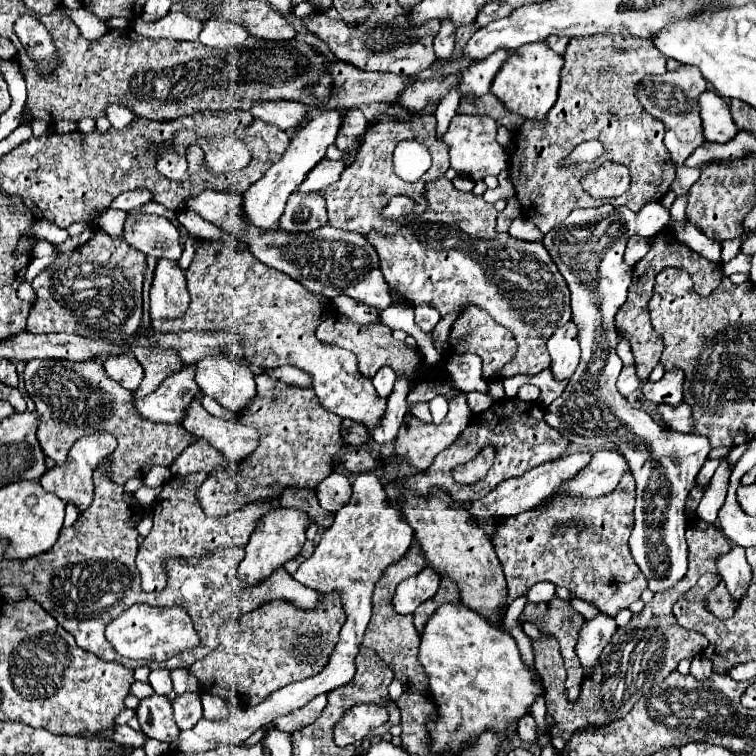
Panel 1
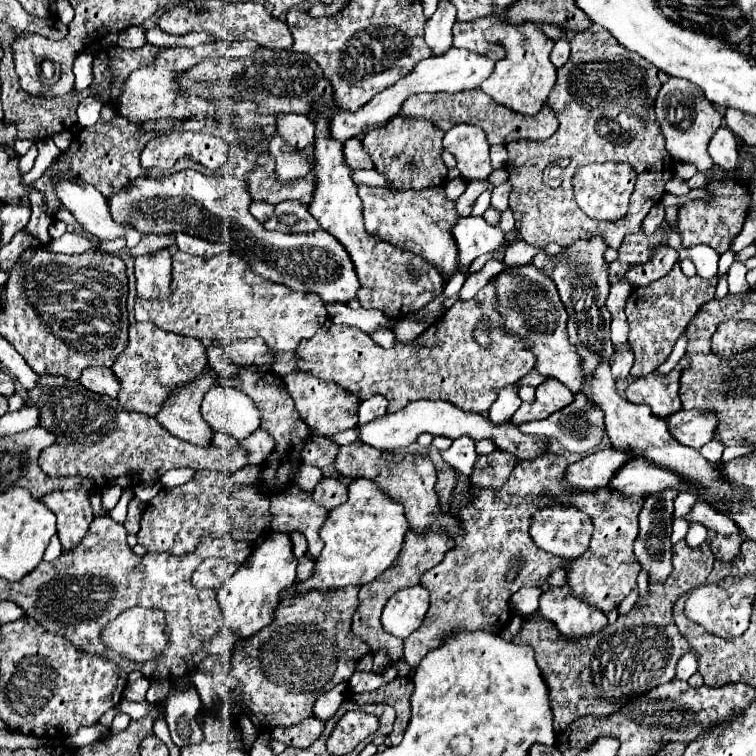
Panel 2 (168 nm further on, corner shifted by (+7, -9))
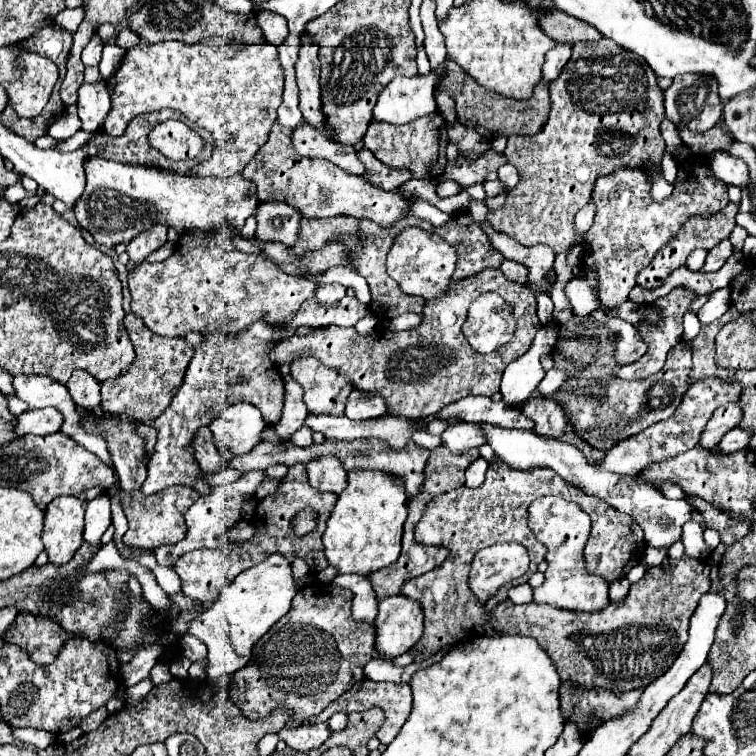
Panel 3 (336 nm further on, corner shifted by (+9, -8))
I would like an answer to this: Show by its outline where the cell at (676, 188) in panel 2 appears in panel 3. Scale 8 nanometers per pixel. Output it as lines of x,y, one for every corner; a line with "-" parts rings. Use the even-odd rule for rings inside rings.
664,150
664,156
662,156
662,174
664,178
672,184
676,180
676,172
678,172
678,164
676,160
672,158
672,154
668,150

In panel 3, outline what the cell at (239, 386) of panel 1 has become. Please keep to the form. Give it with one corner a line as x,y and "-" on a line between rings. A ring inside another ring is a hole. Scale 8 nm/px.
234,404
218,414
210,428
220,450
228,448
234,456
242,456
248,454
256,444
260,444
266,422
256,406

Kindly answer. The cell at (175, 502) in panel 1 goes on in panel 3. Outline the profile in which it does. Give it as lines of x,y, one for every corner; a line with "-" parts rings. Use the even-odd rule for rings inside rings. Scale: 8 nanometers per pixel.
178,486
178,488
168,488
164,492
144,496
140,490
134,490
132,494
122,492
120,502
122,510
128,520
128,532
124,534
124,544
126,546
146,546
146,548
158,548
162,544
176,544
186,536
186,524
184,524
184,514
192,506
192,502
198,500
198,492

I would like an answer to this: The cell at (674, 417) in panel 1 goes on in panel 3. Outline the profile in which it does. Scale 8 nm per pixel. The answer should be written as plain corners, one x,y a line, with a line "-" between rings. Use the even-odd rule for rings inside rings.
740,402
720,406
720,408
714,412
714,418
710,418
706,430
702,432
700,446
702,446
702,448
714,448
728,430
738,428
740,420
742,420
742,404
740,404

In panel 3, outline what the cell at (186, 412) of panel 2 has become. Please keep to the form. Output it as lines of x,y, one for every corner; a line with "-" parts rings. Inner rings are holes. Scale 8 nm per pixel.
204,426
202,430
198,430
198,442
194,442
194,450
196,450
196,458
204,474
216,474
226,466
222,464
224,460
218,448
214,446
214,436
210,428

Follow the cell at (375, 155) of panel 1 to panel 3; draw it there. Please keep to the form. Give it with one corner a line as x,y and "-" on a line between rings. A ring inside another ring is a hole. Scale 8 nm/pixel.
428,114
418,120
412,120
402,126
386,124
386,122
370,122
368,132
364,136
366,148
388,168
406,168
412,170
414,178
438,178
446,166
446,120
440,120
440,114

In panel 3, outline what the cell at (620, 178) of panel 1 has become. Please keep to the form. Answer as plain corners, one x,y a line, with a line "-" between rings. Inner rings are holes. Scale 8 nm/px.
690,154
688,160
678,164
678,176
674,180
674,190
672,196
656,202
650,196
650,180
646,178
646,172
642,168
622,168
616,170
614,174
606,176
606,178
598,178
596,186
594,186
594,194
592,200
596,204
596,218
592,228
586,232
584,238
584,254
582,254
582,266
590,268
596,272
598,276
598,296
602,300
604,306
620,306
624,300
628,300
628,292
636,286
636,276
638,272
652,262
652,258
656,256
656,252
666,246
666,242
682,228
682,224
692,218
692,216
700,216
700,218
710,218
714,214
718,214
722,208
728,206
728,186
724,182
720,182
710,166
710,156
702,156
702,154

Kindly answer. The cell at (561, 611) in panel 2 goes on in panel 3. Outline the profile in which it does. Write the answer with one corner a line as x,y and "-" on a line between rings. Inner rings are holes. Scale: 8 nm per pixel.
544,496
532,502
530,506
530,528
536,538
548,548
546,562
548,570
544,572
544,584
534,588
534,602
546,602
558,608
576,610
576,612
594,612
602,610
608,600
608,582
602,576
586,572
584,546
591,531
591,518
574,502

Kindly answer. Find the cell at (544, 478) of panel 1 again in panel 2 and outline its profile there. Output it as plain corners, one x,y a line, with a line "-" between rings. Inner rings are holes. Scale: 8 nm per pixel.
600,449
572,465
564,471
564,483
574,491
592,491
598,487
606,487
606,481
614,475
616,467
622,467
632,455
610,449

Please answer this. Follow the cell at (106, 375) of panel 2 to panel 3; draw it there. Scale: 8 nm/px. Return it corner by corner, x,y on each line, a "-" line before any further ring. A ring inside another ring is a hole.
74,372
70,380
66,382
66,388
80,410
92,410
100,404
100,384
90,378
90,374
84,372

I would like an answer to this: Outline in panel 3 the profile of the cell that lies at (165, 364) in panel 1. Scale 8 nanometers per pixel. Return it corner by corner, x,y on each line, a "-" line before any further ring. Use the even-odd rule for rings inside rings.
132,312
124,316
124,328
134,344
136,362
122,378
114,382
106,382
100,388
102,408
114,414
128,414
140,422
154,422
170,404
172,396
178,392
184,380
184,372
194,354
194,348
184,342
184,338
168,338
158,336
146,328
146,324
134,316

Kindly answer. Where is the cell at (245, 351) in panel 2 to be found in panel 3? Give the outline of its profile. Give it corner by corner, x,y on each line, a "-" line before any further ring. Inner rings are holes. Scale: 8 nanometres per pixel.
408,226
406,230
402,230
398,234
398,238
394,240
394,246
388,254
388,274
400,284
400,288
406,294
420,294
426,298
426,306
422,312
422,322
420,326
416,326
414,330
408,332
392,332
388,328
374,328
368,336
360,336
354,328
340,328
340,326
325,326
316,328
310,336
292,336
292,338
284,338
282,342
274,344
270,350
270,358
276,364
282,362
292,362
294,358
302,358
304,354
312,354
314,358
318,358
322,364
336,368
340,372
344,372
350,382
354,386
358,386
358,390
366,390
366,392
374,392
374,394
382,394
382,398
386,398
388,406
392,412
400,414
400,416
408,416
408,418
426,418
426,416
434,416
442,406
456,402
464,396
492,396
494,392
500,390
500,378
504,368
514,360
520,358
522,354
526,354
526,350
530,348
536,330
542,328
542,322
536,316
536,294
518,282
508,280
500,270
484,270
482,274
476,274
472,278
462,278
462,280
454,280
454,270
456,270
456,248
450,246
444,238
440,238
438,234
426,232
418,226
-
486,292
496,292
502,298
506,298
512,306
514,306
514,318
518,322
518,330
514,334
514,338
494,350
492,354
478,354
464,338
462,334
462,324
466,320
466,310
470,306
470,302

